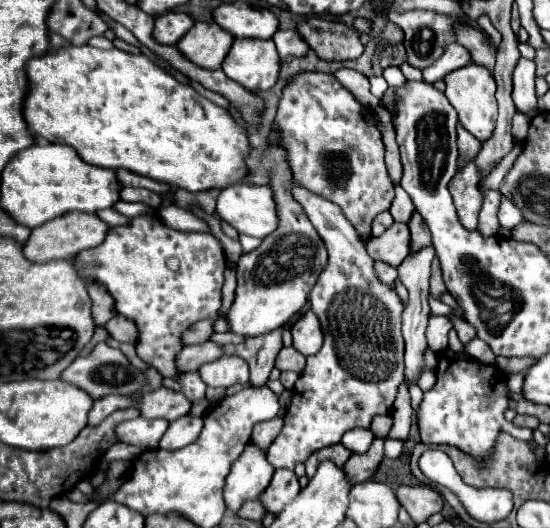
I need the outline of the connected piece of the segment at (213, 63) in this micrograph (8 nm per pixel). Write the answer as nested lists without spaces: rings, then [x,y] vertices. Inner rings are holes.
[[[197,22],[187,36],[177,44],[177,48],[201,68],[221,68],[235,38],[215,22]]]

